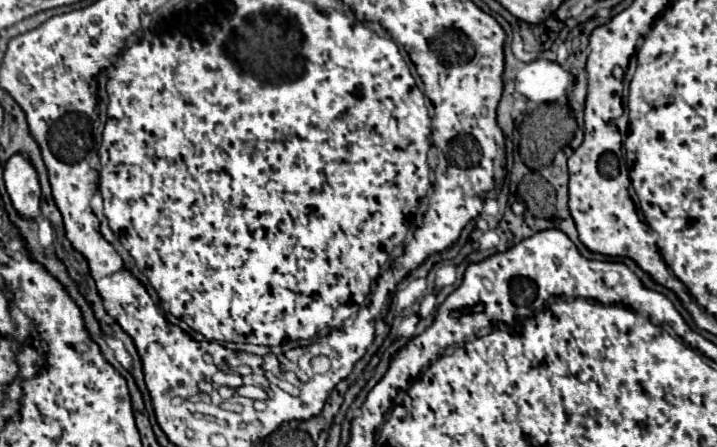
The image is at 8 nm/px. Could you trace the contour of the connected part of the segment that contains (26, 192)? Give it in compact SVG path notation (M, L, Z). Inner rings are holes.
M16 153L8 159L4 167L4 183L16 211L22 217L36 219L40 215L40 183L36 169L26 155Z

